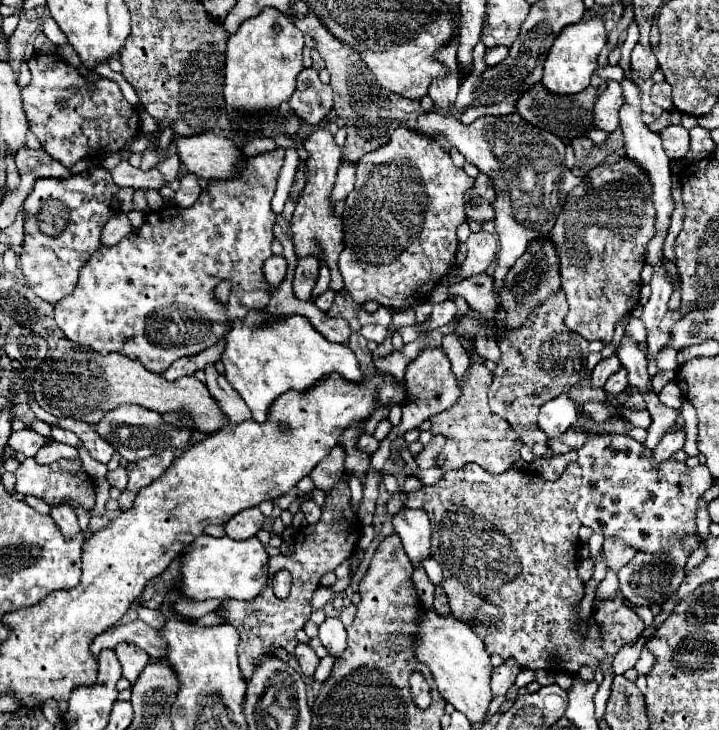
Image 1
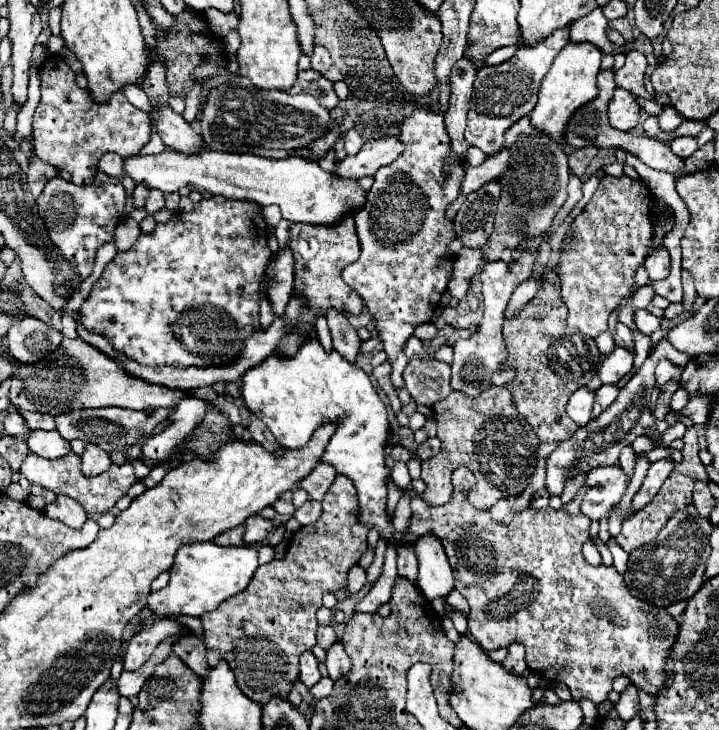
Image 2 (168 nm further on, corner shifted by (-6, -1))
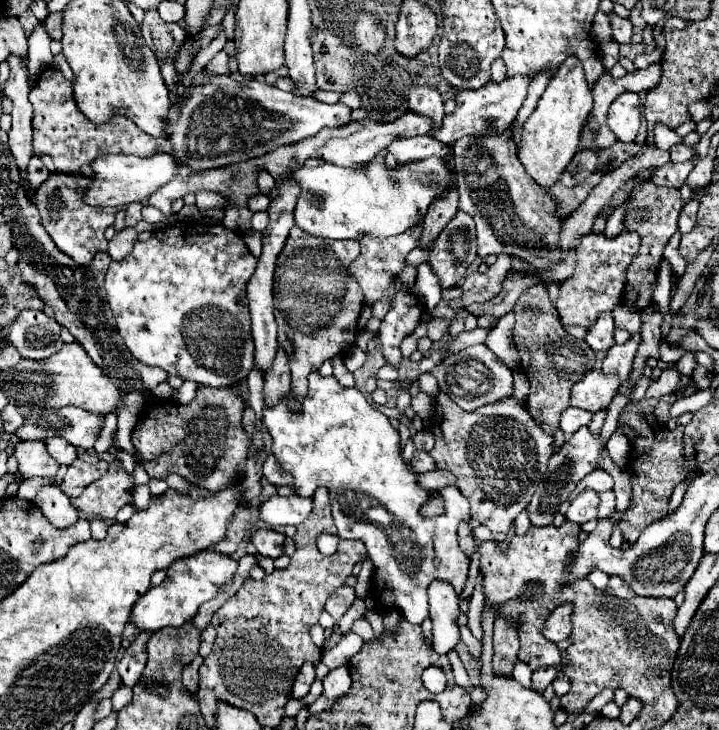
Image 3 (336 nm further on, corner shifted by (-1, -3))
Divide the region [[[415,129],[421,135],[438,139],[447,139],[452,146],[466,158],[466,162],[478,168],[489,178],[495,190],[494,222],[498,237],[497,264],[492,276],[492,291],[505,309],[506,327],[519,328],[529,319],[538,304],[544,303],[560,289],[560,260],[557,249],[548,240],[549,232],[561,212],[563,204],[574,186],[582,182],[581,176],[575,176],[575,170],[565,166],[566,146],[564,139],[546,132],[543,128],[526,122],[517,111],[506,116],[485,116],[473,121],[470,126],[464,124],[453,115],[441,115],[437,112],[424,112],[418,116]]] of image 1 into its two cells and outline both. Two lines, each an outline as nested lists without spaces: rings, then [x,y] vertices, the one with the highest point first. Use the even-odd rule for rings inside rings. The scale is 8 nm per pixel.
[[[430,111],[419,115],[415,125],[421,135],[447,139],[467,163],[488,176],[495,190],[494,222],[498,254],[492,291],[497,296],[517,259],[525,254],[533,241],[548,237],[569,192],[582,182],[581,176],[575,176],[575,170],[565,166],[564,139],[526,122],[517,111],[506,116],[485,116],[467,127],[453,115],[443,116]]]
[[[546,237],[535,240],[526,248],[515,265],[509,270],[503,288],[498,293],[499,303],[505,309],[506,327],[519,328],[529,319],[538,304],[544,303],[560,289],[560,260],[557,249]]]

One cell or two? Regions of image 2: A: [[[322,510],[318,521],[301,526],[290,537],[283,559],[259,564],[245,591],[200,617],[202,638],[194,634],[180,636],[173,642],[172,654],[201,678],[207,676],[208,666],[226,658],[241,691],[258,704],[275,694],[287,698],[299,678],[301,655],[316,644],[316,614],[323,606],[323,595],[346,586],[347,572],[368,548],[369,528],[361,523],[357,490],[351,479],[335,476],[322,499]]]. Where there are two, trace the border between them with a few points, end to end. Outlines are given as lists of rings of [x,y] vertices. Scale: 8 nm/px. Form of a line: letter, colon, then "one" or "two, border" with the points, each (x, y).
A: two, border (202, 638), (205, 652), (208, 665)

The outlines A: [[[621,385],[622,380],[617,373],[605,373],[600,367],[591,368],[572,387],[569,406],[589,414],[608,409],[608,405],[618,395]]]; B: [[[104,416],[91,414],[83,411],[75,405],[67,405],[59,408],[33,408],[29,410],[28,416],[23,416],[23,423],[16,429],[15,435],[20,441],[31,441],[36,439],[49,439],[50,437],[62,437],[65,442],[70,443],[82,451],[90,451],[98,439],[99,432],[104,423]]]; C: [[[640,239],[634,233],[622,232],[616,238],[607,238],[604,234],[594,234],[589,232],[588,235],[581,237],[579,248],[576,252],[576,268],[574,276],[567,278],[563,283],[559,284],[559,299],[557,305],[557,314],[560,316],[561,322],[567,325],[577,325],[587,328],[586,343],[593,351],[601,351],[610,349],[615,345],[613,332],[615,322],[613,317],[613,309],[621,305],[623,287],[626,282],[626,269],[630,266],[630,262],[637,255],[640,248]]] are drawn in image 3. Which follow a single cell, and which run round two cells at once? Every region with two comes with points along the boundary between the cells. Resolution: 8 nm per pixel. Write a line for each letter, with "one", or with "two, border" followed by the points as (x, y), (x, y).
A: one
B: one
C: two, border (612, 311), (603, 311), (587, 328)

